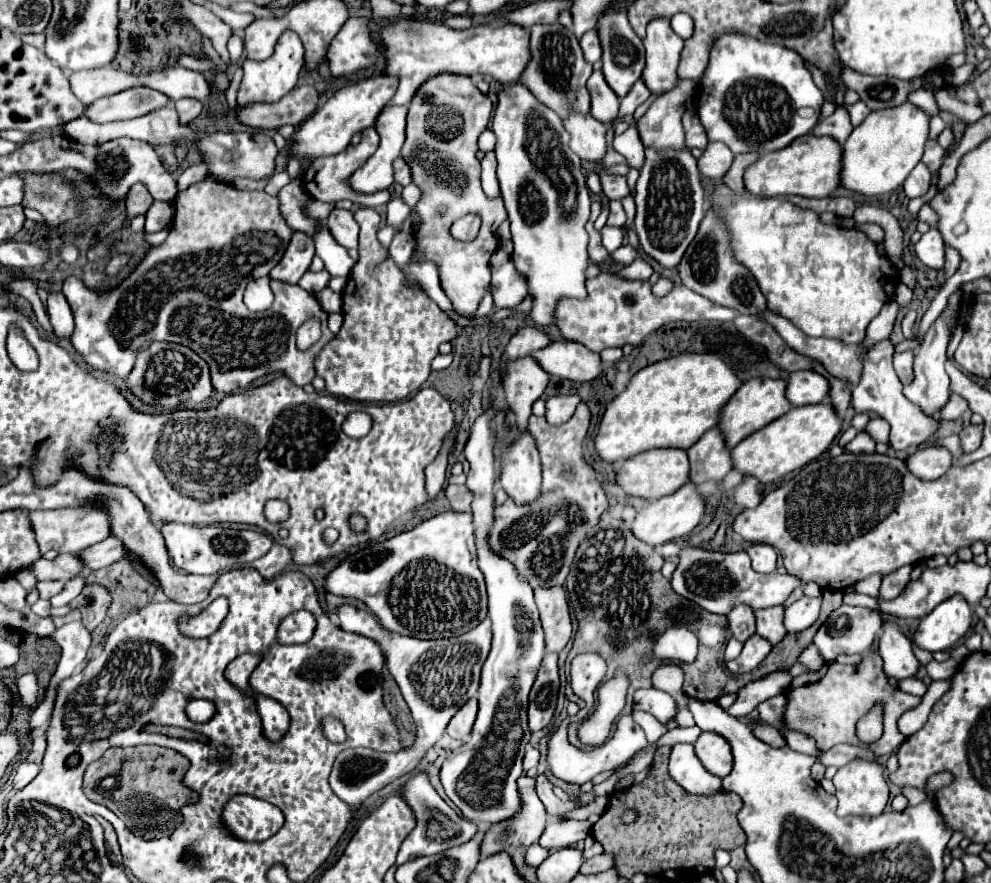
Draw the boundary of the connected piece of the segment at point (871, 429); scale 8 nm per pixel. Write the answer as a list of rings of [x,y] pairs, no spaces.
[[[873,418],[867,426],[867,432],[875,436],[875,442],[887,442],[889,438],[889,424],[883,418]]]

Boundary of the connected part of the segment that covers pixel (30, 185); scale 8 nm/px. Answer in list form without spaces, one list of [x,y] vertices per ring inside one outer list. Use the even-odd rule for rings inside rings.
[[[60,173],[19,174],[25,180],[23,206],[35,208],[49,224],[61,224],[75,216],[71,188],[63,184]]]

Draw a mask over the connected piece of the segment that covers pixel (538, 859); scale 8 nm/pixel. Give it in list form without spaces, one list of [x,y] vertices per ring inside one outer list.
[[[535,842],[531,848],[527,848],[525,860],[527,860],[531,866],[539,866],[547,856],[549,856],[549,850],[543,848],[539,842]]]

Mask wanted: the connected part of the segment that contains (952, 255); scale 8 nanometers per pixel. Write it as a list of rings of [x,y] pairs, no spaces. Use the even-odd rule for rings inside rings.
[[[945,244],[945,274],[947,274],[947,278],[959,268],[959,264],[961,264],[961,258],[959,258],[959,252],[955,250],[955,248],[951,248],[949,244]]]

